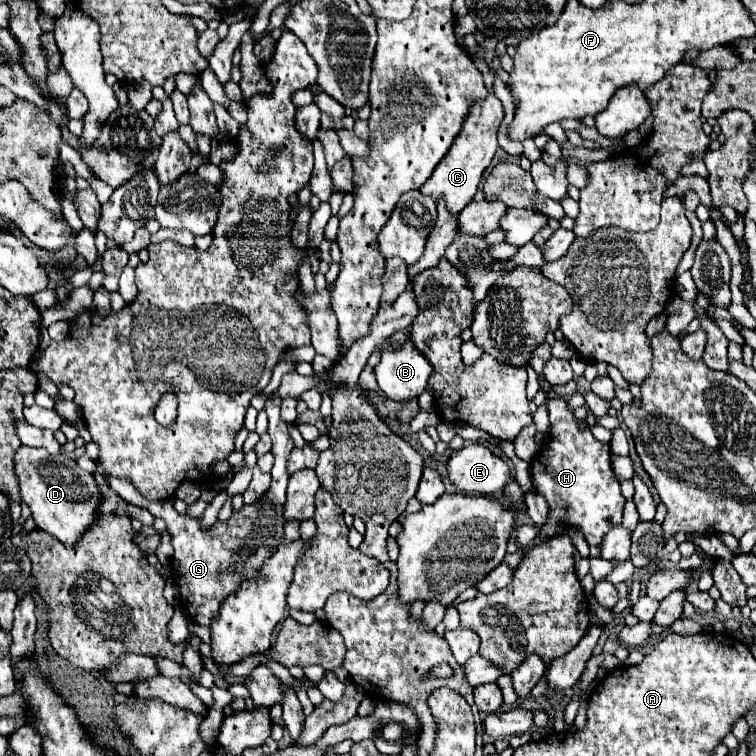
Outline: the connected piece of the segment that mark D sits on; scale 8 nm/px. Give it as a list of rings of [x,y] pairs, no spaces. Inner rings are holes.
[[[28,446],[18,448],[14,456],[14,472],[20,486],[20,500],[28,504],[36,526],[52,534],[64,546],[72,546],[72,542],[76,542],[76,538],[88,530],[92,518],[96,518],[100,490],[96,490],[94,478],[64,454],[50,456],[46,450]]]

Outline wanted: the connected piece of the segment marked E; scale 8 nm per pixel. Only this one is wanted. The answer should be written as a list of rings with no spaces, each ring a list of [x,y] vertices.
[[[472,444],[448,458],[448,478],[464,494],[492,494],[510,480],[508,464],[486,446]]]

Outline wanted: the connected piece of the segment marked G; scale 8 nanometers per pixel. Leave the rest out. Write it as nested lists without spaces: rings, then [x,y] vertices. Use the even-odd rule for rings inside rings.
[[[274,394],[272,400],[266,402],[264,410],[270,420],[268,434],[272,438],[272,454],[274,454],[274,468],[270,472],[272,486],[270,486],[268,494],[264,494],[264,498],[260,502],[256,502],[256,506],[244,506],[242,510],[234,512],[226,524],[216,522],[212,530],[202,532],[200,520],[194,520],[186,514],[184,516],[178,514],[170,500],[168,502],[152,502],[152,500],[144,498],[132,486],[132,482],[120,480],[120,478],[108,480],[110,488],[120,498],[130,502],[132,506],[148,510],[152,516],[162,518],[166,522],[166,530],[168,530],[168,534],[172,538],[172,546],[174,546],[172,578],[174,578],[176,586],[180,588],[180,600],[182,600],[184,610],[188,612],[190,620],[194,620],[196,624],[210,626],[212,616],[216,616],[220,602],[224,602],[224,598],[228,594],[232,594],[232,590],[236,590],[236,586],[240,586],[240,578],[244,578],[244,574],[252,574],[252,570],[256,570],[256,566],[260,566],[260,562],[264,562],[264,558],[268,558],[268,554],[274,554],[274,550],[282,542],[282,534],[284,534],[282,512],[284,512],[286,484],[288,484],[286,462],[290,458],[294,444],[288,434],[288,424],[280,418],[280,396],[278,394]]]

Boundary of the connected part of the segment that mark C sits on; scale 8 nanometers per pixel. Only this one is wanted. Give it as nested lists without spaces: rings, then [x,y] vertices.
[[[488,94],[488,98],[484,98],[482,102],[474,102],[470,116],[468,116],[468,122],[464,124],[464,130],[460,132],[460,136],[452,144],[450,152],[434,168],[432,176],[424,182],[420,192],[424,196],[430,196],[436,204],[440,200],[444,200],[446,208],[452,216],[460,214],[472,202],[472,198],[478,190],[478,184],[482,180],[482,174],[490,166],[490,162],[496,154],[496,148],[498,148],[496,136],[498,136],[498,128],[500,128],[502,118],[504,118],[504,110],[502,110],[502,104],[496,96]]]

